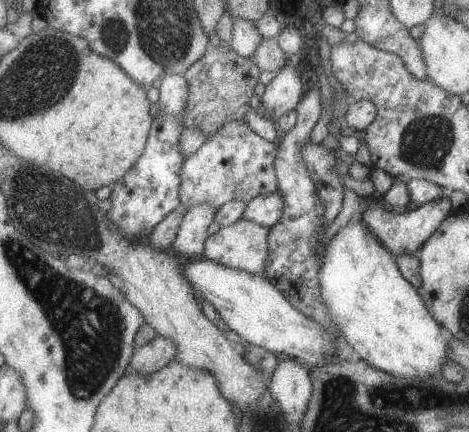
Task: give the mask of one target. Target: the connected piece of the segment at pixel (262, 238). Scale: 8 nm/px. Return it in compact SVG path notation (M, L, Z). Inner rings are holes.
M240 219L206 239L204 256L230 268L264 275L268 237L269 228Z

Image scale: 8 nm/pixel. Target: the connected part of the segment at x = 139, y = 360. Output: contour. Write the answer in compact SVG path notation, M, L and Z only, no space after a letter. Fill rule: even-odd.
M156 335L151 343L135 347L128 369L146 376L163 369L177 355L173 340Z

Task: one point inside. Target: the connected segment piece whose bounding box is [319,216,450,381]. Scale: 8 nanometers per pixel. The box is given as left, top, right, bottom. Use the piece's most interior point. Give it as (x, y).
(383, 317)

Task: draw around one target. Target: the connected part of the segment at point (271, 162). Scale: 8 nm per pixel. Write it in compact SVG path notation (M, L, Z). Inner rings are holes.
M244 119L227 122L194 154L185 158L179 186L181 203L187 210L204 203L217 209L228 201L248 204L253 198L278 191L275 175L277 150L274 143L260 137Z

